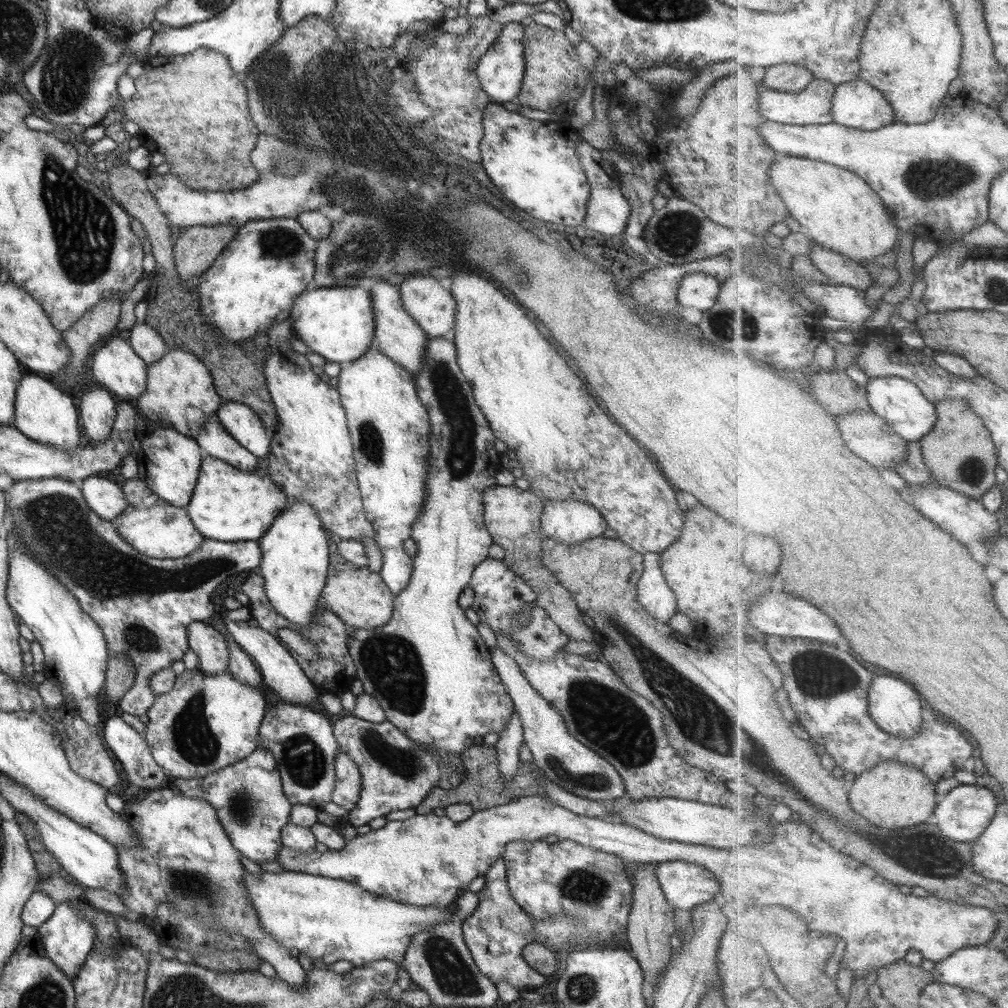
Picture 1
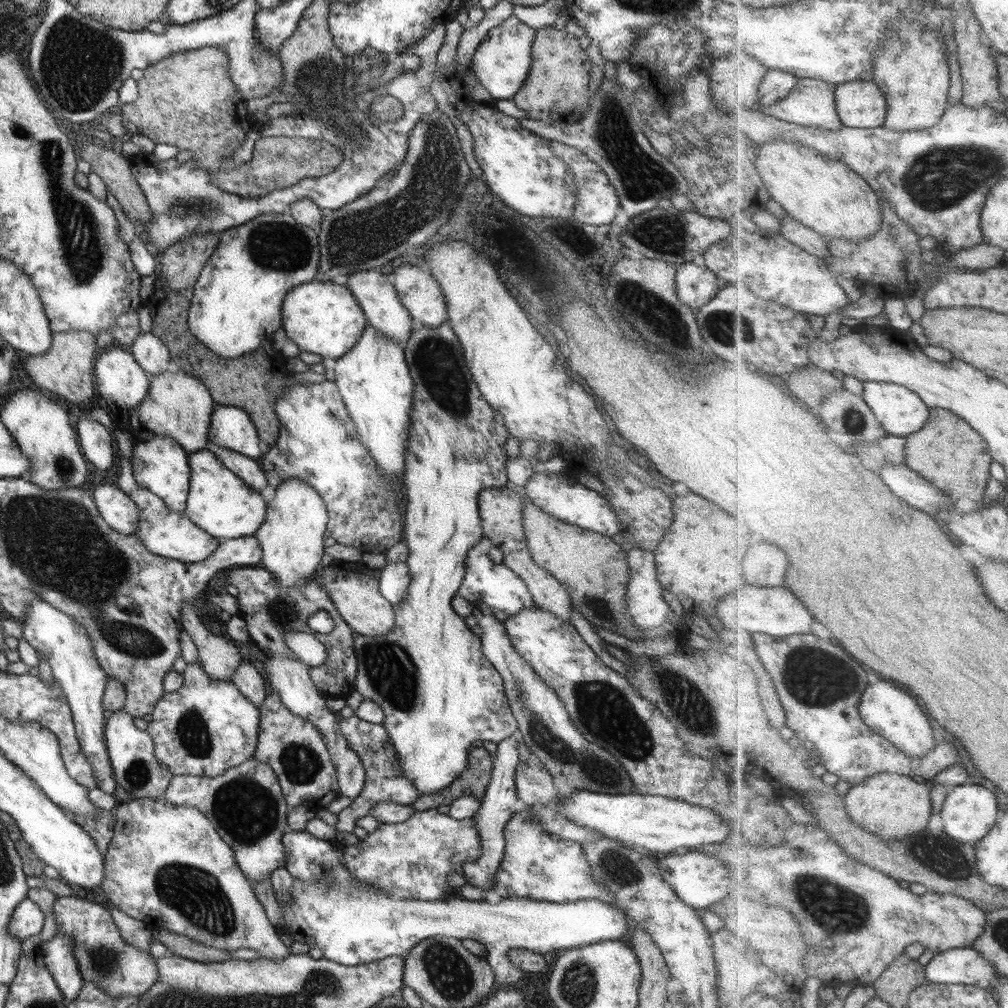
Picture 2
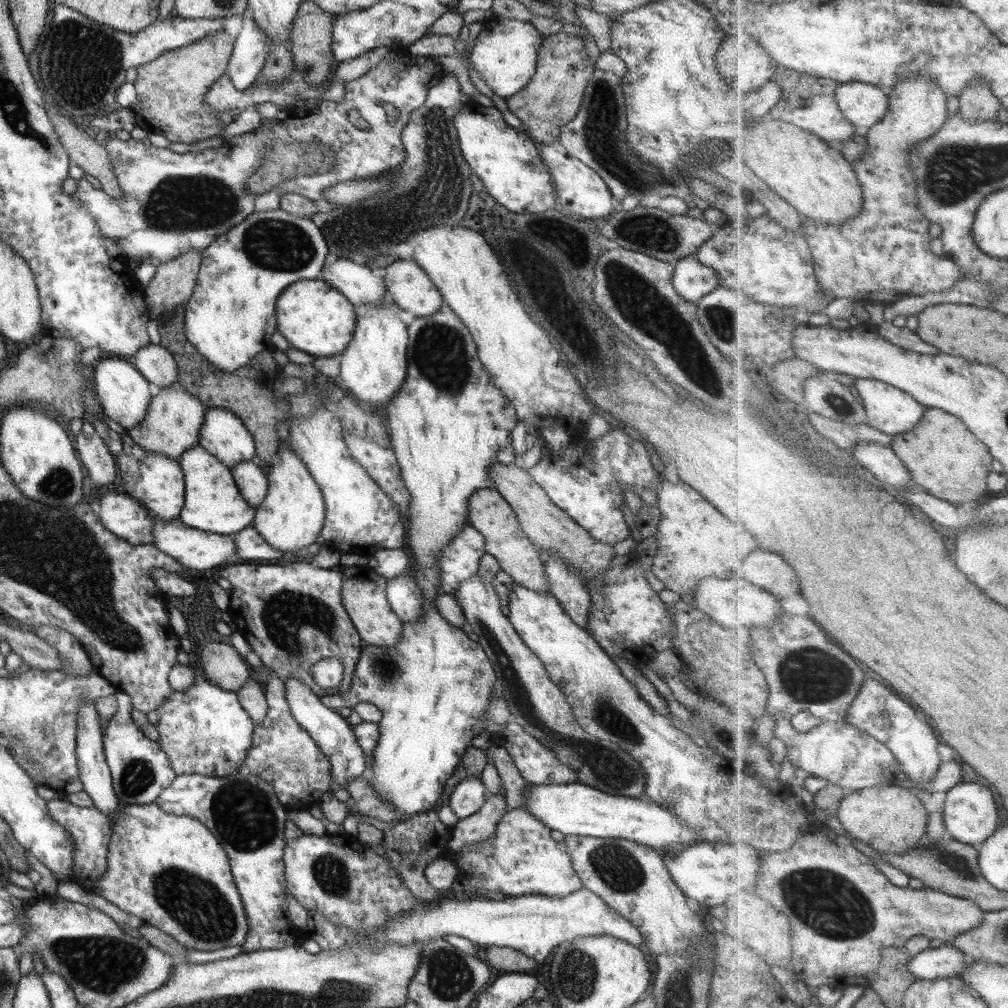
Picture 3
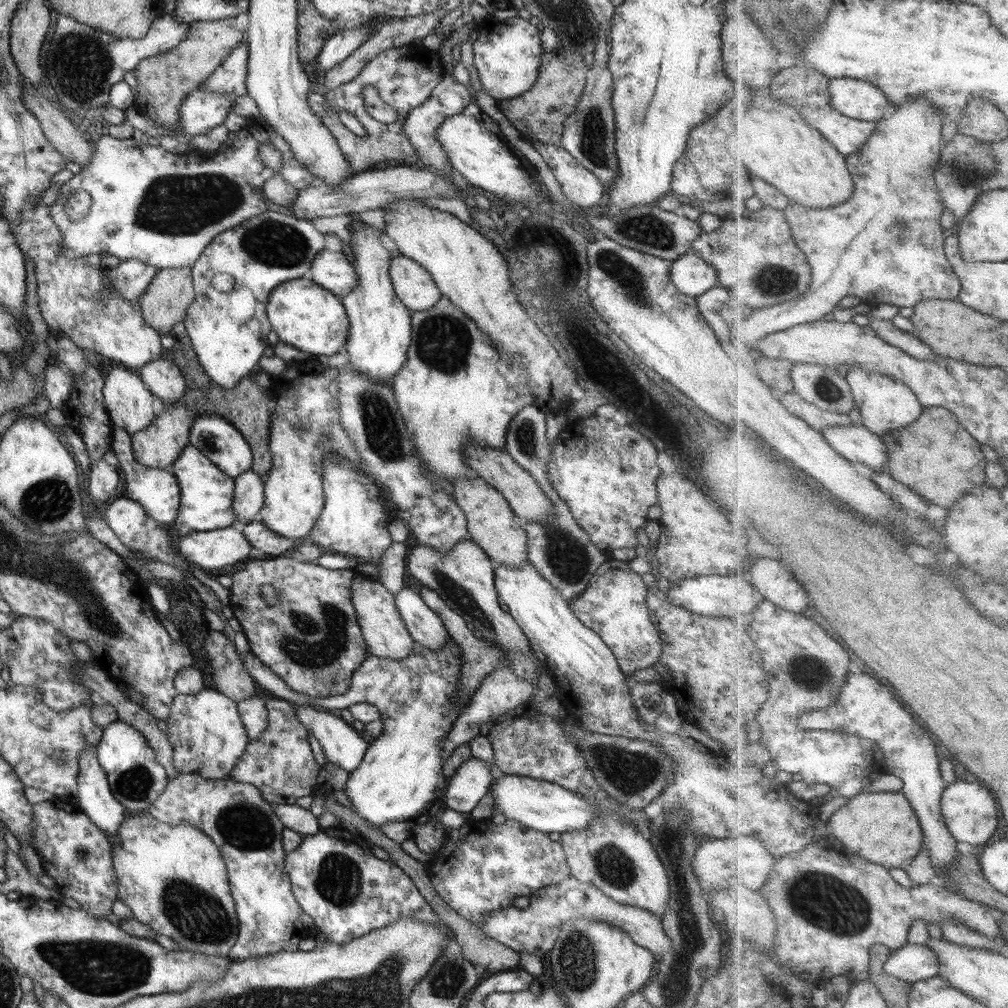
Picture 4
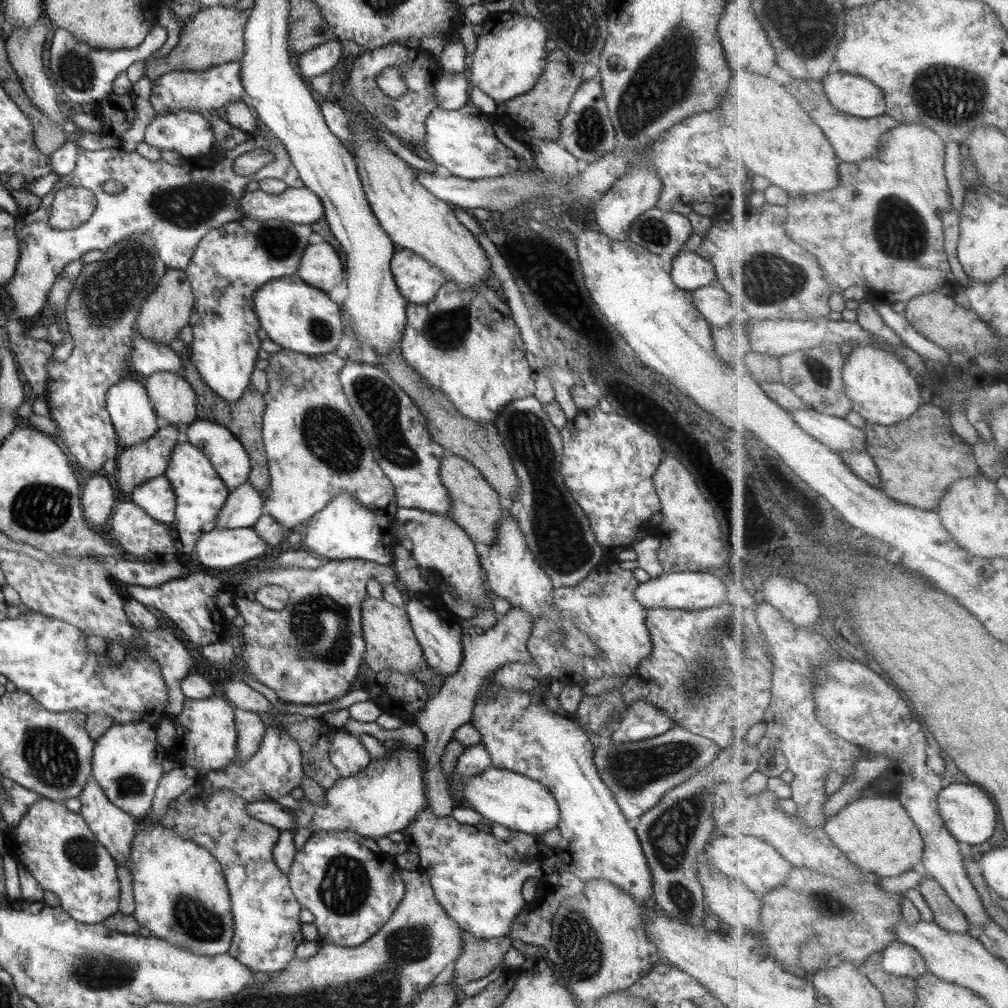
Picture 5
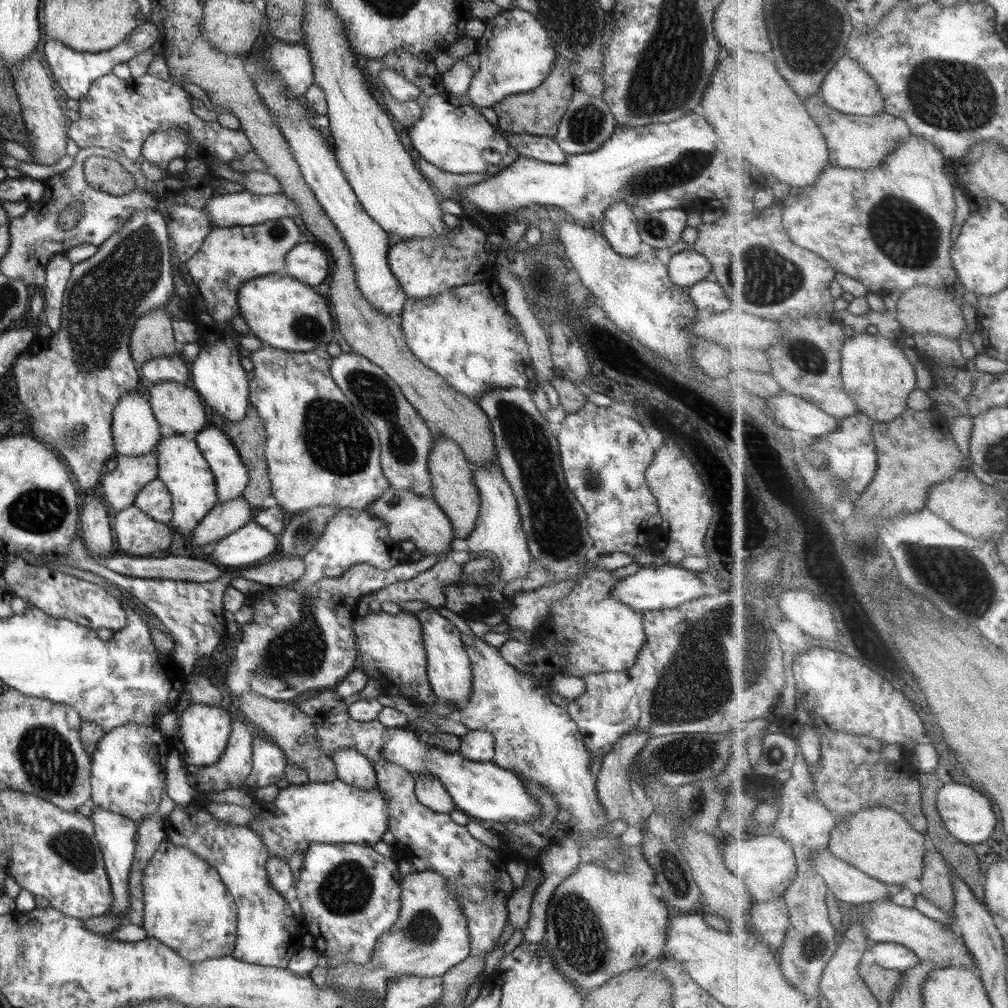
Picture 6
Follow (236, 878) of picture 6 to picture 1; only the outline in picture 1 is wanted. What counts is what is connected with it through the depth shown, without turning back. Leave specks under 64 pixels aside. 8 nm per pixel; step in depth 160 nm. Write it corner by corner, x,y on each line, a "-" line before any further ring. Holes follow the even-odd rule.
258,746
241,761
215,770
204,778
173,778
171,788
188,798
199,798
211,804
218,822
240,854
256,863
278,860
283,849
281,828
289,823
293,804
284,794
277,762
269,750

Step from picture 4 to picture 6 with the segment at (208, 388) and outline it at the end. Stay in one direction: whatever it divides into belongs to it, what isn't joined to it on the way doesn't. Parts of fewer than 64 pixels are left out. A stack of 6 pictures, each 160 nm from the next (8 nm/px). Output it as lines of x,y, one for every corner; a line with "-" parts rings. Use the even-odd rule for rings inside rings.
248,404
246,417
244,417
242,421
226,421
226,418
220,417
220,415
214,413
212,410
207,410
206,418
208,425
218,428
222,430
222,433
227,434
232,445
234,445
239,452
242,463
244,463
244,466
248,469
249,477
248,484
243,490
243,497
249,502
252,510
261,510
264,508
262,506
262,504
264,504
264,498
272,496
272,491
265,458
265,441
267,436
265,434
263,421
258,415
258,411
256,411
252,405

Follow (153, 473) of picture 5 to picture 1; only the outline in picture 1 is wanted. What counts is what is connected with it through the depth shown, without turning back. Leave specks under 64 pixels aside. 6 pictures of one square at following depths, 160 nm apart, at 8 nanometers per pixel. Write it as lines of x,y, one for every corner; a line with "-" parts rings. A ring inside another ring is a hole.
170,348
158,362
147,365
146,390
134,404
144,418
153,418
159,427
176,430
196,441
200,429
220,409
222,402
207,366
181,348

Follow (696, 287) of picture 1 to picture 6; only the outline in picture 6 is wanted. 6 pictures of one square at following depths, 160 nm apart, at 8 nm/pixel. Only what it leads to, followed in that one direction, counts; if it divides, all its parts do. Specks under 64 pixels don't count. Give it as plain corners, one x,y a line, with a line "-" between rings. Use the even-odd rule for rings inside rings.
688,249
672,255
667,269
670,280
682,287
691,287
712,275
711,262
704,255

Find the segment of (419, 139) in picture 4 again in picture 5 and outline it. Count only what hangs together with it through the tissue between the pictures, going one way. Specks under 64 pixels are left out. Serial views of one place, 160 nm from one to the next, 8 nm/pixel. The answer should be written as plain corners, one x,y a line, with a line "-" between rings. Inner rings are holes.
443,71
440,80
435,84
436,107
456,110
469,104
471,90
467,72
457,73

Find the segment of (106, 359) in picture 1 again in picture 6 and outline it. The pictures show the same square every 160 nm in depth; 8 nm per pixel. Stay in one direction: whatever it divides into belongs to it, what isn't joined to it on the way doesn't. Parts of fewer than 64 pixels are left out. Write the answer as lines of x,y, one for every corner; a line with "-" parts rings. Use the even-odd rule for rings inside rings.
141,391
120,397
112,411
111,426
117,457
142,457
161,440
159,423

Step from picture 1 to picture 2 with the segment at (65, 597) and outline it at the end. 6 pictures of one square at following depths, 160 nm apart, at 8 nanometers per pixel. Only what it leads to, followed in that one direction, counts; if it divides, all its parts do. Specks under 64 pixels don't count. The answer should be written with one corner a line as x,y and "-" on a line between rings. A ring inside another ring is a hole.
35,600
31,604
27,604
27,617
20,620
20,623
23,627
22,638
49,662
50,675
62,687
71,708
76,738
93,768
95,778
97,778
95,780
97,788
106,794
114,794
117,782
112,779
113,768
106,741
104,741
106,716
104,716
105,708
102,704
102,697
109,677
96,660
92,641
86,628
83,628
71,616
64,614
43,600

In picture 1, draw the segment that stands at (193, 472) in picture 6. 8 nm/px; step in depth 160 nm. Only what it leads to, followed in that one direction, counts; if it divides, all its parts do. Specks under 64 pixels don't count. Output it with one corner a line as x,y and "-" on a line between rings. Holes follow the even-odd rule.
204,456
190,502
185,506
194,527
205,538
221,542
258,541
272,526
271,522
291,503
262,465
256,471
242,471

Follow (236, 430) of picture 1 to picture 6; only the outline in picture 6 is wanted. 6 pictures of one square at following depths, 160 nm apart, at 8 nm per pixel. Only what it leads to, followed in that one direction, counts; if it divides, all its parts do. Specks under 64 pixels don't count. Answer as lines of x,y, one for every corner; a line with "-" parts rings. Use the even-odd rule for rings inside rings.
207,425
194,440
214,476
219,503
243,496
249,481
248,469
227,434

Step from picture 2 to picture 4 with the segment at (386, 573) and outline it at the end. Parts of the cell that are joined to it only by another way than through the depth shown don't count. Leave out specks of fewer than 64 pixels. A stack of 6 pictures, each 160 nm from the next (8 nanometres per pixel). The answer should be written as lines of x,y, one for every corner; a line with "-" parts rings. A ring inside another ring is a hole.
404,587
394,594
395,605
415,642
428,650
438,650
451,640
440,615
422,600
418,590

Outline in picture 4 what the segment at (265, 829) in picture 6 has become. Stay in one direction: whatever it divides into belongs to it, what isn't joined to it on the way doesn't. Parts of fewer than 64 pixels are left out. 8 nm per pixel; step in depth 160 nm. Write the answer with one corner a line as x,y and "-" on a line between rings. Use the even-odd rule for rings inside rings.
454,640
438,650
428,650
425,646
415,642
413,652
410,656
402,660
392,660
390,658
378,658
373,654
368,654
366,660
360,664
352,675
349,689
344,695
338,694
328,698
310,698
304,694
298,694
290,690
282,679
270,671
260,659
256,658
250,651
240,653
245,670
250,677
262,686
262,691
266,694
278,696
284,700
290,700
298,705
312,704
328,708
330,712
339,712
343,708
348,708
356,703
367,702
376,706
381,712
379,718
384,725
384,730
380,736
370,743
360,766
353,770
346,781
345,793
353,804
353,810
360,817
365,818
371,825
382,826
386,822
408,822
412,827
426,824
430,819
436,819
445,808
444,791
448,786
448,778
443,775
443,760
441,758
441,740
450,732
457,716
466,707
465,702
457,704
459,694
457,686
462,676
460,667
462,666
462,649

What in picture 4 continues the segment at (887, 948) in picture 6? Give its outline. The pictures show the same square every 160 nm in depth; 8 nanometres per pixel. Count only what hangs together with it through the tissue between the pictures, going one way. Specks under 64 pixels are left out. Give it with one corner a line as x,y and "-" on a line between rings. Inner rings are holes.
909,944
896,950
886,963
886,972
902,980
916,983
938,977
941,974
941,961
932,947

